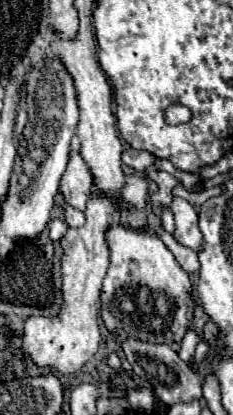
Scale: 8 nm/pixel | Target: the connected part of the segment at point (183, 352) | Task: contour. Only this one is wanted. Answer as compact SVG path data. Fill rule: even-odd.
M187 330L183 342L181 342L181 350L179 350L179 358L185 362L185 364L191 364L193 362L193 354L195 354L195 348L197 344L201 342L201 336L197 330Z

